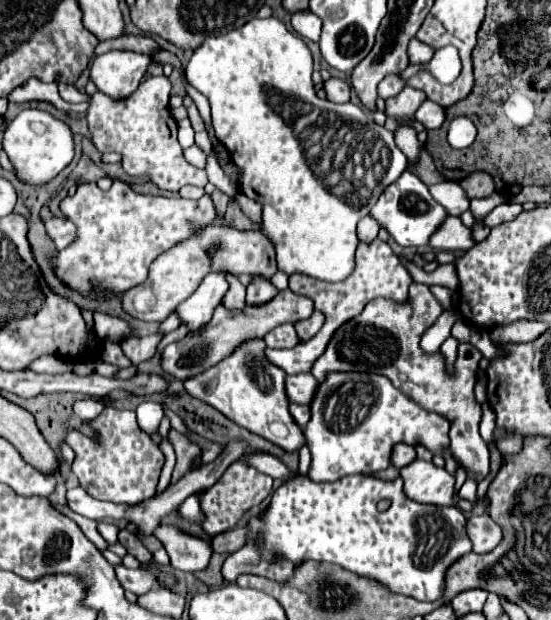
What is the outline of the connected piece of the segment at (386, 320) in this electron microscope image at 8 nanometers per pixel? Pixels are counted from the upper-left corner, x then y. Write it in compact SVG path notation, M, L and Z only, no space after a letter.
M413 282L409 286L407 302L399 304L395 300L377 298L371 300L365 310L343 324L329 342L323 356L311 368L311 374L321 380L325 372L377 372L387 376L395 388L401 388L409 398L421 404L427 410L449 416L451 422L451 452L453 456L471 472L477 472L481 478L489 474L489 448L479 434L481 406L475 400L475 372L477 364L483 358L473 344L459 344L459 354L455 362L455 376L449 376L441 354L425 354L419 348L421 334L439 318L443 306L423 284Z

